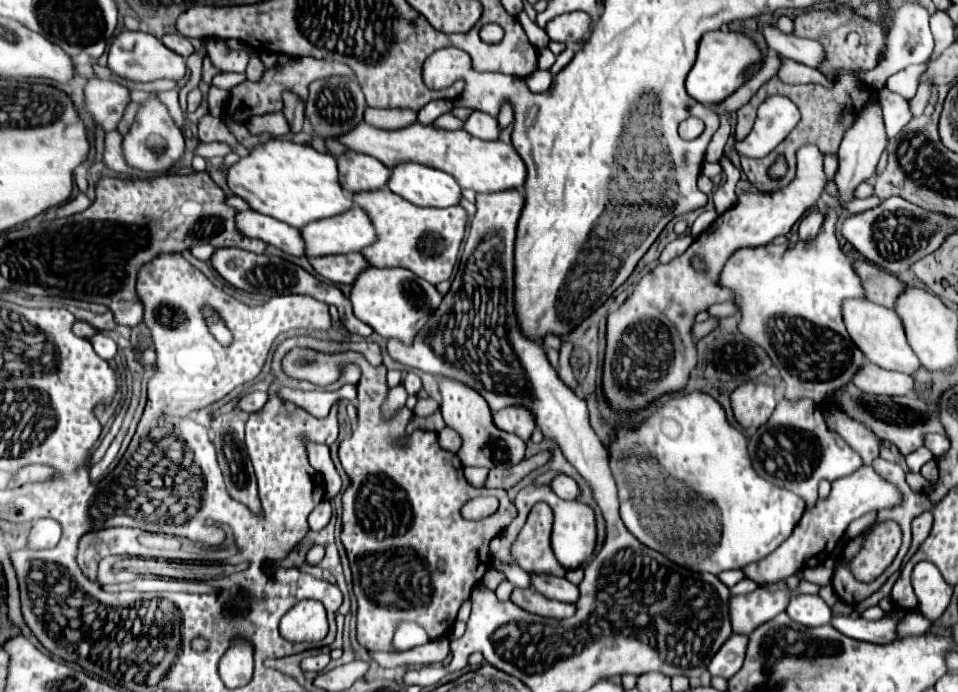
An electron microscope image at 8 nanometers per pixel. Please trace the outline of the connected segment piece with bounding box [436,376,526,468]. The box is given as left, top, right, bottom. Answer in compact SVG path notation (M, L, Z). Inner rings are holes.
M436 376L438 390L440 390L440 410L446 426L456 430L462 438L462 446L458 450L458 458L464 466L482 466L482 468L510 468L518 464L524 458L526 442L520 440L514 434L508 434L494 426L492 412L488 408L488 402L470 386L466 386L460 380Z

